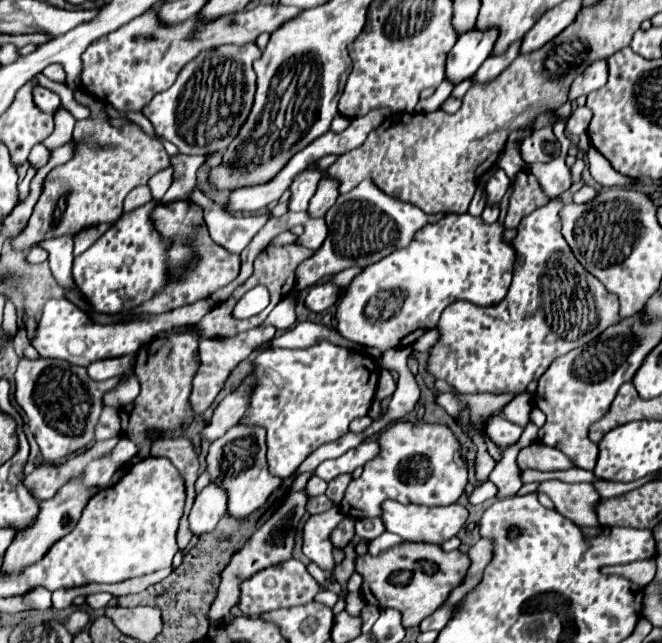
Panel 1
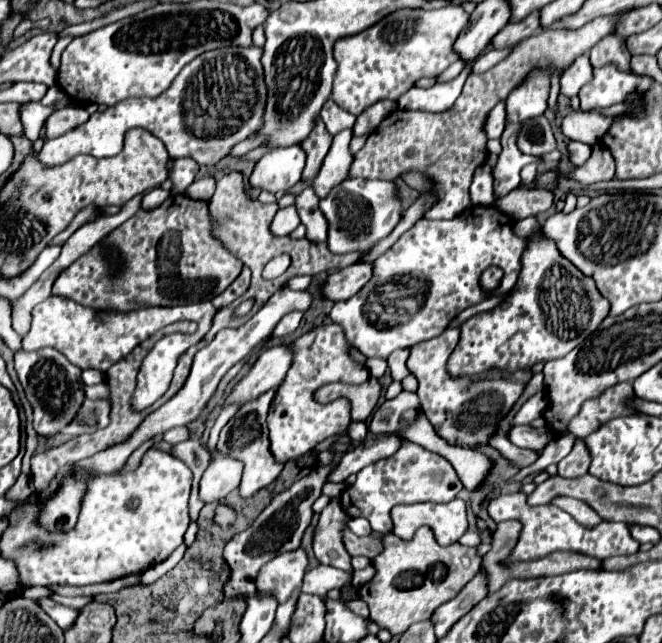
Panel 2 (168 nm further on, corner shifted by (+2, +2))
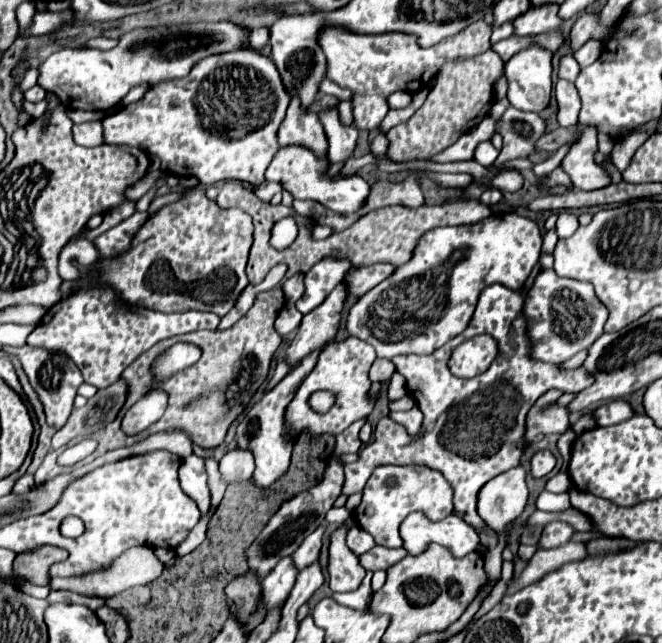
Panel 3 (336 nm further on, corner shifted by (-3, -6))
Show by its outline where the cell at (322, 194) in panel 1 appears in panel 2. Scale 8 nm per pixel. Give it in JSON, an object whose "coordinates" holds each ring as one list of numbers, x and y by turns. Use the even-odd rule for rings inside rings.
{"coordinates":[[342,130,334,136,330,152,326,154,324,164,312,182,312,188,320,198,324,198,330,192,330,188,340,184,348,176,354,158,350,152,350,140,352,140,352,130]]}

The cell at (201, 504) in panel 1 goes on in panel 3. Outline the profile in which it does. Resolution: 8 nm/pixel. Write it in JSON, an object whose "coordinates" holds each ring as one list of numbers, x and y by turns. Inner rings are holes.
{"coordinates":[[231,448,221,460,219,460,219,472,221,480,225,484,237,484,237,482,247,482,253,476,255,464,253,456,247,450]]}

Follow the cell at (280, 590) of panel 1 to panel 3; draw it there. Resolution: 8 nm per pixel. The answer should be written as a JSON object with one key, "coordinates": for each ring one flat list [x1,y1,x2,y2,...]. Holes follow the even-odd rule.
{"coordinates":[[321,526,321,528,317,528,311,536,307,536,307,540,303,540,303,544,301,544,301,546,297,548,297,552,291,556,293,566,295,566,297,570,303,570,303,568,311,566,311,564,317,560,319,550,321,550,323,530,325,530,325,528]]}

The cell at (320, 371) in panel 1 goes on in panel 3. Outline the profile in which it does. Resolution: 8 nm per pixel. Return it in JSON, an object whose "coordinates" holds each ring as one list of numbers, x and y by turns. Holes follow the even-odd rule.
{"coordinates":[[349,336,343,342,331,340,327,346,323,346,313,372,303,380,295,398,287,406,287,432,289,432,291,444,297,442,301,432,309,432,311,436,321,436,321,434,339,436,355,420,367,418,373,410,373,402,367,400,367,392,369,392,369,386,371,386,369,368,371,368,373,362,375,362,375,350,371,348,371,344,367,344,367,342,363,342,355,336],[315,390,335,392,337,404,327,414,317,414,307,406,307,400]]}

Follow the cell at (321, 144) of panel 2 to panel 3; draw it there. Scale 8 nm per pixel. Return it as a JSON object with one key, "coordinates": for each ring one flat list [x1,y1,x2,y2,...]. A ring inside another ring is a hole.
{"coordinates":[[291,100,287,116,278,130,278,141,281,148,303,146,315,152,315,156,327,158,329,142,323,124,317,114,307,114,305,110,301,110,299,100]]}

